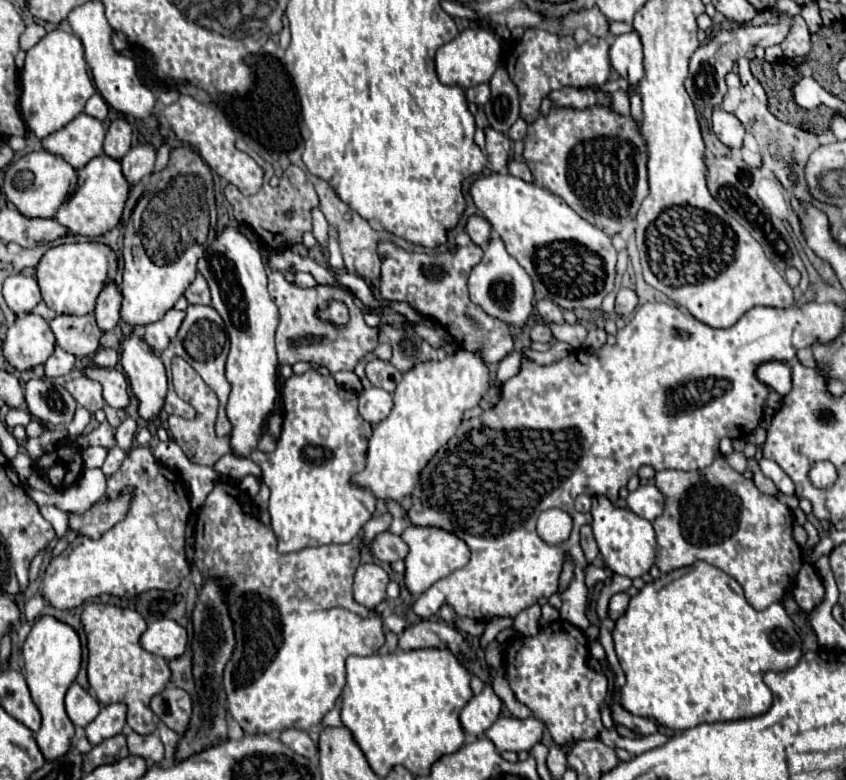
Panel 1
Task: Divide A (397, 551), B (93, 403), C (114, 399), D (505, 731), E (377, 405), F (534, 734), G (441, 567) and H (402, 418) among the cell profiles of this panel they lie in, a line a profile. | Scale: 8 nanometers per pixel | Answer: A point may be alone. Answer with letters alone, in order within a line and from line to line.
A
B
C
D F
E
G
H

